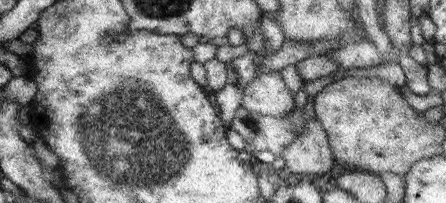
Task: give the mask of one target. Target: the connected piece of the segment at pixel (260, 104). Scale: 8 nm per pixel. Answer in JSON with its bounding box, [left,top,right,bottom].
[241,70,298,119]

